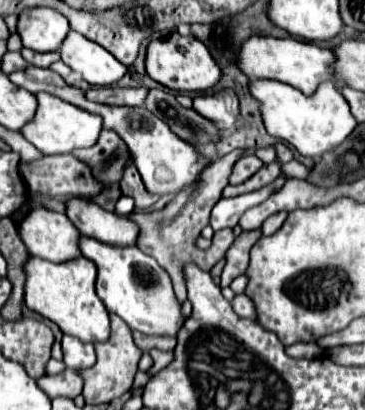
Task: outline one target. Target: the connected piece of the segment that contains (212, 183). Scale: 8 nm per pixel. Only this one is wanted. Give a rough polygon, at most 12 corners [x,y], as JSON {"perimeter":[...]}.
{"perimeter":[[240,149],[220,157],[162,211],[132,213],[138,247],[186,299],[184,261],[210,271],[196,247]]}

